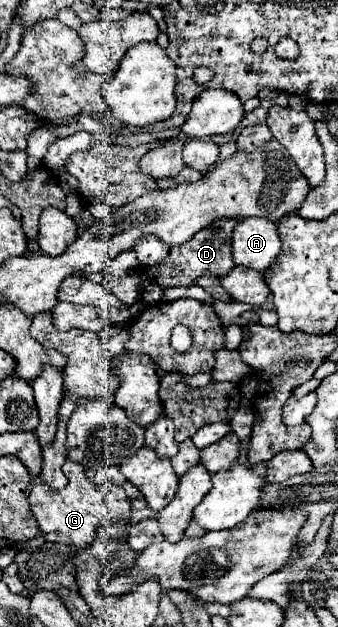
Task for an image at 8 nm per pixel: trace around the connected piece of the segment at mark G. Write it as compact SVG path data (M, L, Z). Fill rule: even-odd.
M66 461L62 469L68 477L68 485L62 491L52 491L48 485L40 481L38 475L32 475L34 483L32 491L28 493L28 501L46 541L64 543L74 549L86 549L94 541L96 529L100 525L106 525L110 521L114 523L118 519L130 519L130 501L120 485L90 483L84 477L84 467L74 461Z

